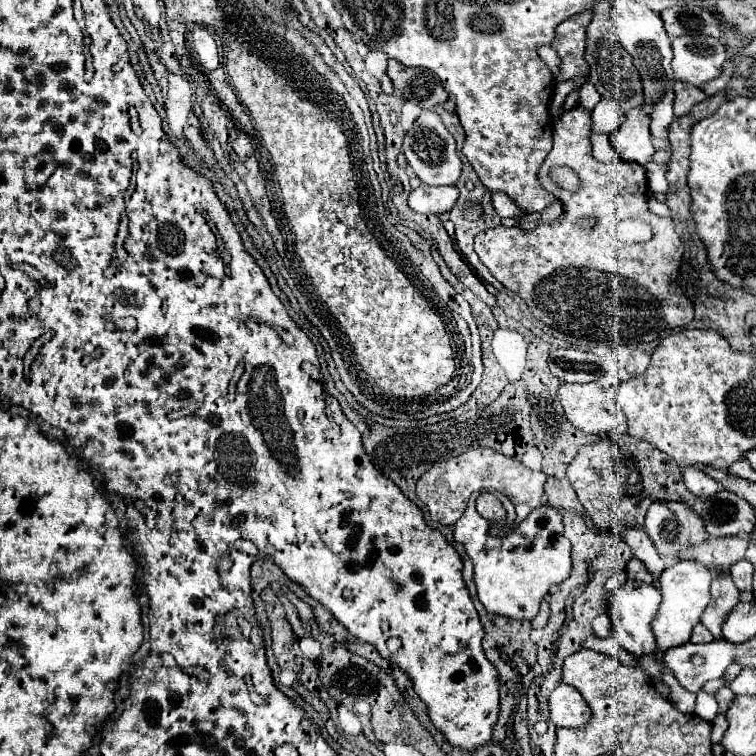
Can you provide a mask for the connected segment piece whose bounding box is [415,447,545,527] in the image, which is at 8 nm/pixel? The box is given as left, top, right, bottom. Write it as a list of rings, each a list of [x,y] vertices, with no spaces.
[[[477,447],[457,457],[451,457],[443,463],[433,465],[429,471],[425,471],[419,477],[415,493],[427,507],[431,521],[445,527],[453,527],[457,519],[463,515],[463,507],[473,491],[495,489],[507,495],[509,501],[515,505],[517,511],[515,525],[519,525],[525,519],[525,515],[529,515],[533,509],[543,505],[543,483],[545,483],[545,475],[541,471],[529,471],[523,467],[521,461],[505,457],[503,453],[497,453],[489,447]]]

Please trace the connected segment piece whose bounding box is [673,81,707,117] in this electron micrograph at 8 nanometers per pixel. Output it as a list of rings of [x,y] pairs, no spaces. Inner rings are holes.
[[[677,81],[673,85],[673,89],[675,89],[675,117],[689,113],[693,109],[693,105],[701,103],[707,97],[701,89],[697,89],[689,83],[683,83],[683,81]]]

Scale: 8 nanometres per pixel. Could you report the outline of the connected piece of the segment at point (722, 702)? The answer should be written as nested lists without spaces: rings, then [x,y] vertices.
[[[717,689],[715,691],[715,699],[717,699],[717,703],[719,703],[719,711],[727,711],[729,709],[729,705],[733,703],[733,699],[735,699],[735,695],[733,695],[733,691],[729,689]]]

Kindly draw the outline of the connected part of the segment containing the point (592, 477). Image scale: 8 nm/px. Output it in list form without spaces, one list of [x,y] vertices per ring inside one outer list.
[[[607,437],[599,443],[583,445],[567,469],[567,477],[593,523],[601,529],[611,529],[613,519],[627,529],[641,529],[645,513],[655,501],[683,501],[689,509],[697,497],[683,485],[683,475],[677,461],[653,449],[647,441],[633,441],[633,437]]]

